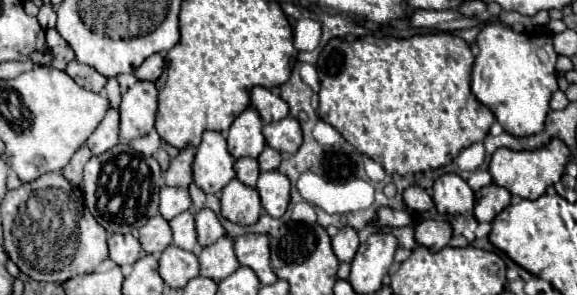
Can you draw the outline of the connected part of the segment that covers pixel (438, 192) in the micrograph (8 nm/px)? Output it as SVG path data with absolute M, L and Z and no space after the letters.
M443 174L433 184L433 202L441 214L465 214L475 206L475 192L457 174Z

